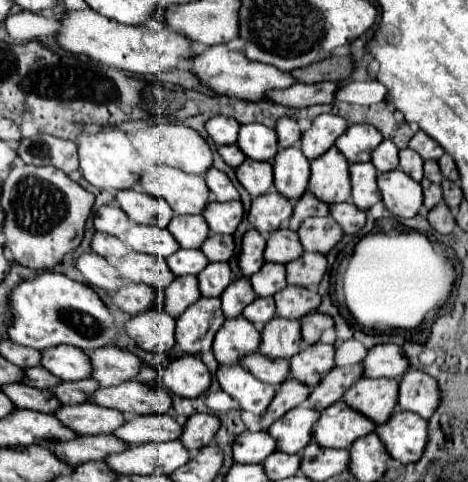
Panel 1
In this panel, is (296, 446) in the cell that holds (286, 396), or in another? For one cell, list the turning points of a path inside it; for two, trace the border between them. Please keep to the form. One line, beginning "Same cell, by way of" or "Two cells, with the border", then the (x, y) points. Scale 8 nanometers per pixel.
Two cells, with the border (268, 428), (273, 423), (276, 423), (277, 419), (283, 417), (287, 411), (306, 403)

